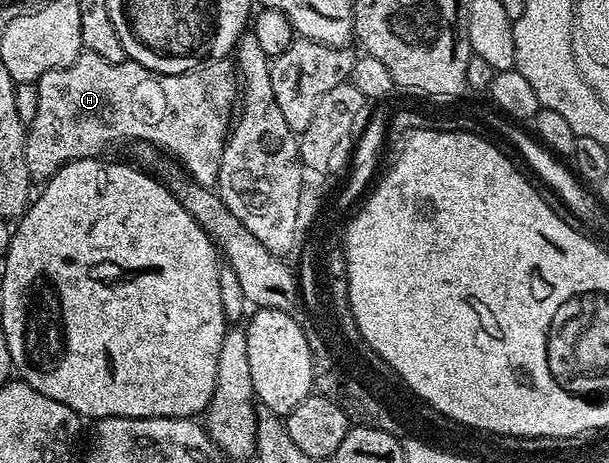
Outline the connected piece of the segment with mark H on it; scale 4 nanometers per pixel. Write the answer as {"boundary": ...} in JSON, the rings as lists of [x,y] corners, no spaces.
{"boundary":[[[84,52],[66,68],[45,72],[37,85],[37,116],[33,116],[27,126],[25,144],[28,175],[50,176],[66,162],[73,162],[76,158],[94,158],[103,152],[99,150],[114,142],[139,142],[166,152],[197,184],[214,187],[218,183],[221,156],[241,94],[234,61],[208,60],[184,74],[162,74],[130,60],[110,62]]]}

